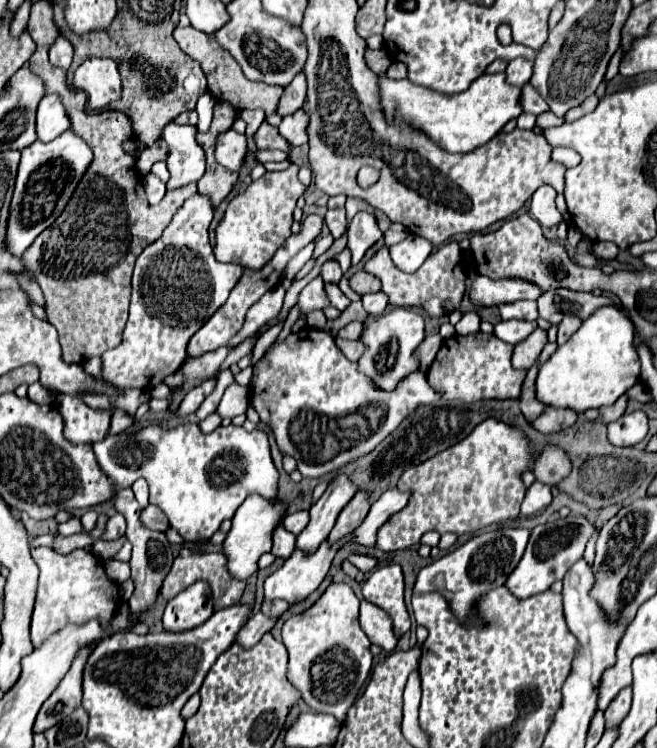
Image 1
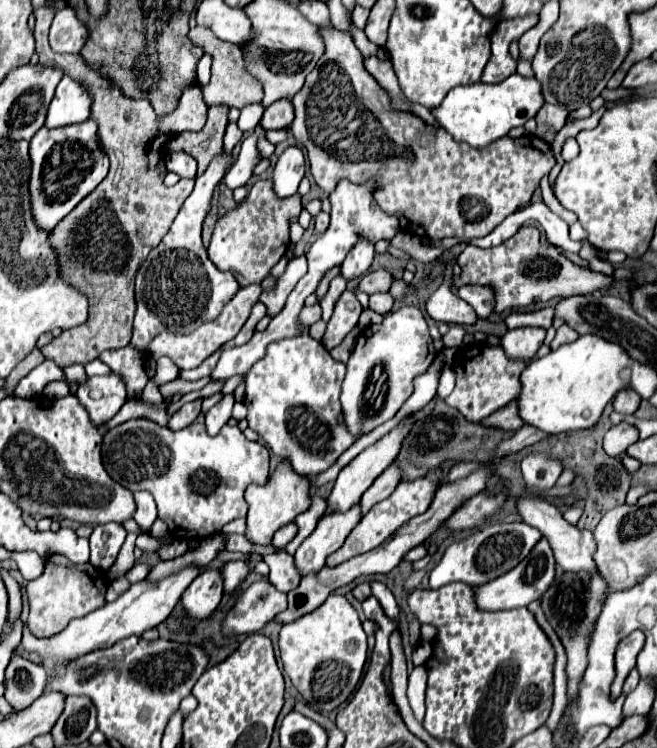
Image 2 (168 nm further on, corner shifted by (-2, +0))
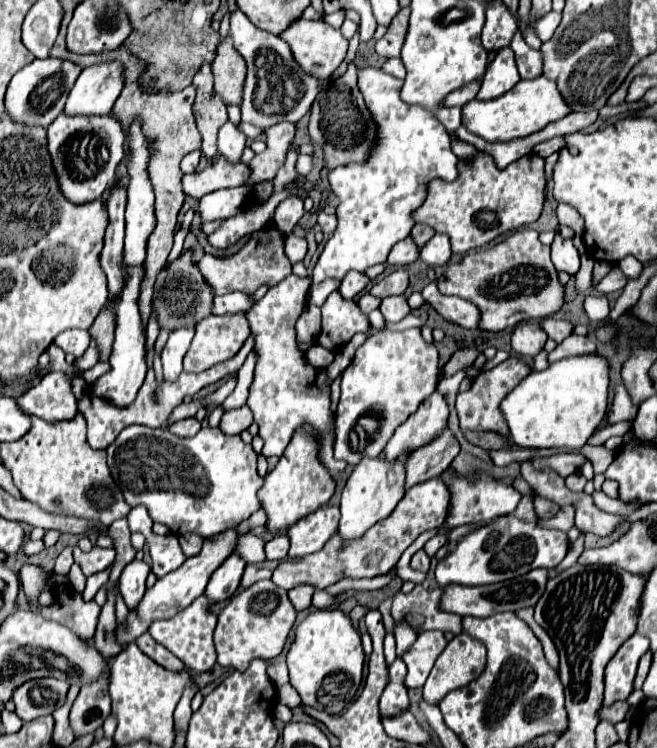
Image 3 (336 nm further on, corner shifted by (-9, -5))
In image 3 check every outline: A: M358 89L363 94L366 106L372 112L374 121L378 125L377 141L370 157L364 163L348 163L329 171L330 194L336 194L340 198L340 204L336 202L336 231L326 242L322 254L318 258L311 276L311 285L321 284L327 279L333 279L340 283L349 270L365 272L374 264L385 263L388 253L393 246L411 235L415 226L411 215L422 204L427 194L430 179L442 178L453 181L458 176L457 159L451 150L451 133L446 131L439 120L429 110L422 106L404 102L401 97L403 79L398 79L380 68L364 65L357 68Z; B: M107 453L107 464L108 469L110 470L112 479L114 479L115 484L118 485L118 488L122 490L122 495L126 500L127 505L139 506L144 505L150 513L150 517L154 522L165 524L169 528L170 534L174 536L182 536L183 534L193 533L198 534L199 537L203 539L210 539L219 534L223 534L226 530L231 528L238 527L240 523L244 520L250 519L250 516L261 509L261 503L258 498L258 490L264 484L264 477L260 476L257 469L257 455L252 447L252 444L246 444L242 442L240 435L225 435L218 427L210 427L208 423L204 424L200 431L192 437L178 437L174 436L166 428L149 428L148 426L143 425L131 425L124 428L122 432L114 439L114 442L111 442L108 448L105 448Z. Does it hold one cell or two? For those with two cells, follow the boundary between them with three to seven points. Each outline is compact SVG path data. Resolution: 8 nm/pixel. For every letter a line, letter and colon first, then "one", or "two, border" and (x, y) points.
A: one
B: one

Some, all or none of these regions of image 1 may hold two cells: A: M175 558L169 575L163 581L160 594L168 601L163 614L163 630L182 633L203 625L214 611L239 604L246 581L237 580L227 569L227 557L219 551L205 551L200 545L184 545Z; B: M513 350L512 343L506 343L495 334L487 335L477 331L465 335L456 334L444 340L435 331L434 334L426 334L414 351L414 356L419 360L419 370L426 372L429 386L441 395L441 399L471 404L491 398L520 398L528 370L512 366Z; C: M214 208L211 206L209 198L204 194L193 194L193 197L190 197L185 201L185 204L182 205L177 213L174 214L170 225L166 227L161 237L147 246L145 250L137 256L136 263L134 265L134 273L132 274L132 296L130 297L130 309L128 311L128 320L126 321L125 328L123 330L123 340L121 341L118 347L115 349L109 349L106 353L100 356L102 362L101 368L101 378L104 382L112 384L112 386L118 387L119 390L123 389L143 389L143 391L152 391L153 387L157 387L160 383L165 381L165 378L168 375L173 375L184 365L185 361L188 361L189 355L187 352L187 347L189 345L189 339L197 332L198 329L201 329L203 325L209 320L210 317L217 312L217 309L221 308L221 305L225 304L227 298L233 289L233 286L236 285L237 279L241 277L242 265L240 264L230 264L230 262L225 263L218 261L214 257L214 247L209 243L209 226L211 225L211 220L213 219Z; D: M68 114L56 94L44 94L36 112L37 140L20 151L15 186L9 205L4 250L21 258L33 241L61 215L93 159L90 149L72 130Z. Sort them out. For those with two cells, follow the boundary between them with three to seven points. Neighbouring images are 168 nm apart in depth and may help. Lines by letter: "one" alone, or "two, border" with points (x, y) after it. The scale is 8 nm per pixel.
A: two, border (168, 601), (187, 586), (197, 580), (203, 580), (209, 587), (209, 595), (214, 610)
B: two, border (443, 339), (434, 359), (425, 371)
C: one
D: two, border (69, 130), (65, 130), (53, 140), (47, 142), (37, 140)

